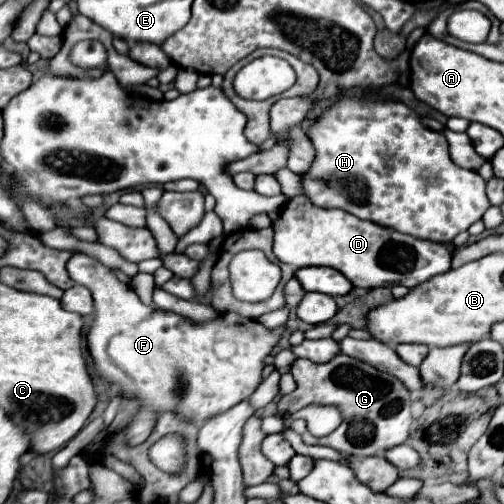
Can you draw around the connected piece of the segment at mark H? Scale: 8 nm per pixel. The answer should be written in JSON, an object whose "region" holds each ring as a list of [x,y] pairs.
{"region":[[[341,97],[317,119],[309,137],[317,149],[317,157],[309,173],[303,177],[303,185],[313,205],[321,205],[325,209],[343,209],[347,213],[353,213],[355,217],[375,221],[383,227],[399,229],[399,233],[429,239],[435,243],[453,241],[455,235],[467,231],[491,207],[489,199],[485,197],[485,181],[481,179],[481,175],[477,171],[453,165],[449,155],[445,153],[445,137],[423,127],[419,115],[401,101]]]}

